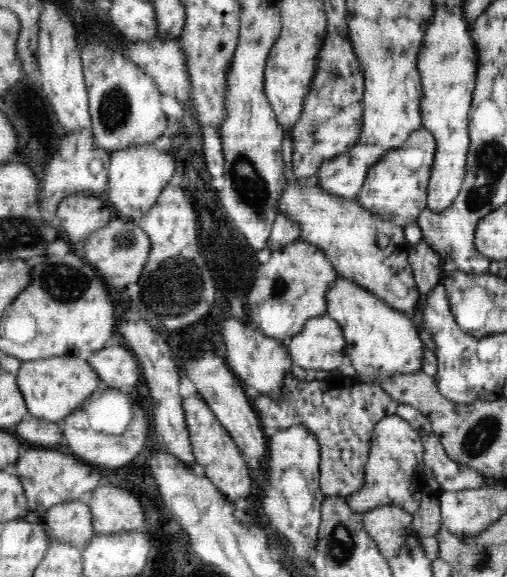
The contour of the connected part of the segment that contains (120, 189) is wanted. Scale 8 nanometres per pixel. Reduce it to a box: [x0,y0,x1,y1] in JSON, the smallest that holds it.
[103,144,174,220]

